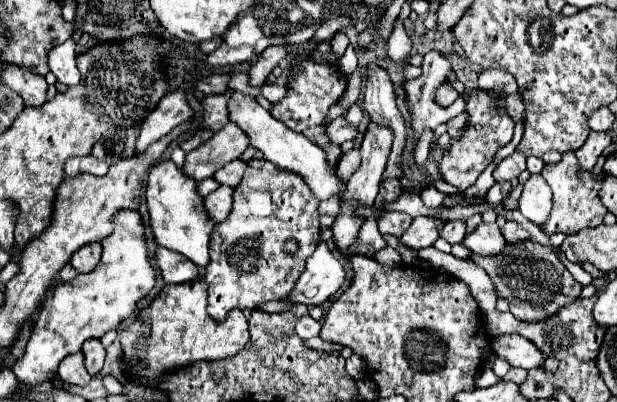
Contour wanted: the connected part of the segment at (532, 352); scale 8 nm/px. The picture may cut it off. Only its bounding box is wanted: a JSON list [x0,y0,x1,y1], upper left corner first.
[493,335,545,369]

